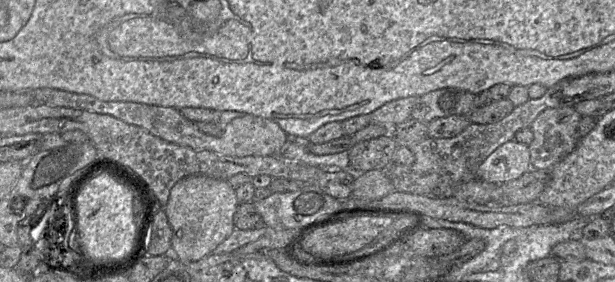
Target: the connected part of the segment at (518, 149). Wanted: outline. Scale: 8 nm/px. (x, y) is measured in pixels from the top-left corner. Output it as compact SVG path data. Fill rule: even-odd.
M510 140L499 146L480 165L477 179L503 184L515 180L531 169L528 145Z

